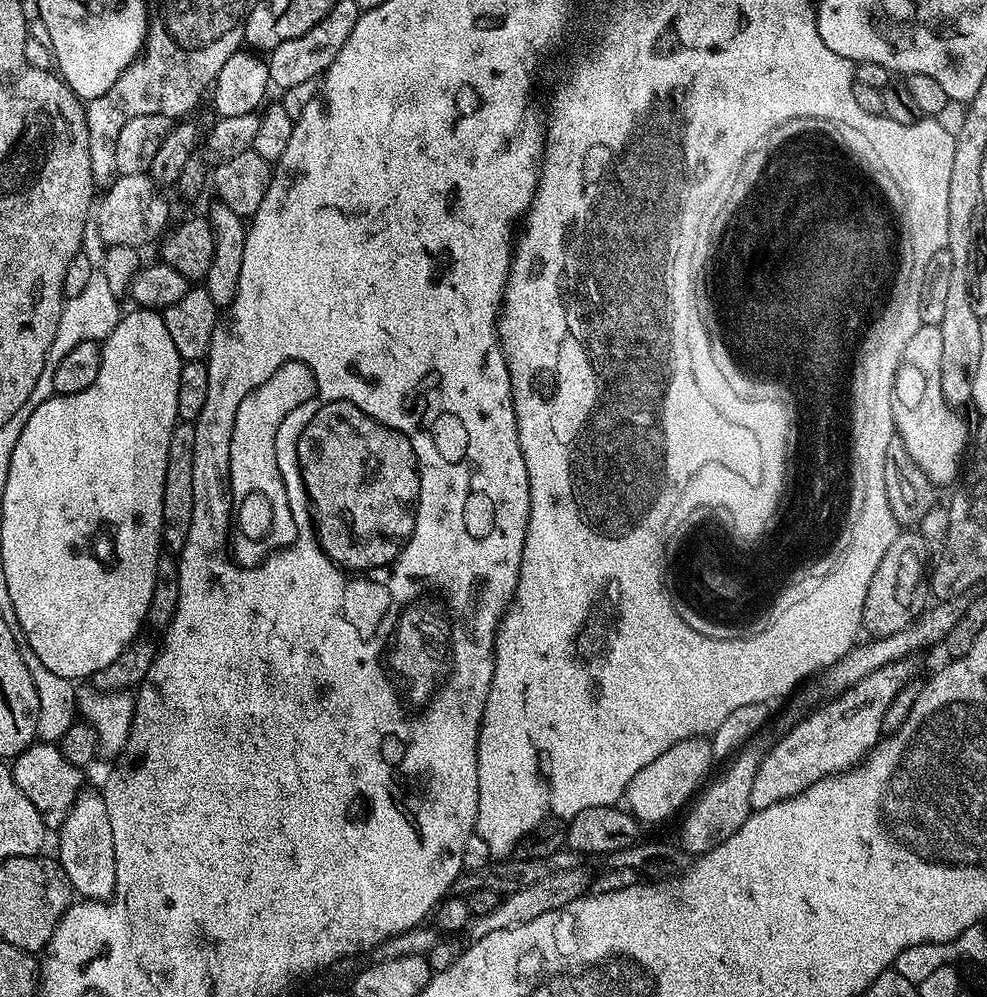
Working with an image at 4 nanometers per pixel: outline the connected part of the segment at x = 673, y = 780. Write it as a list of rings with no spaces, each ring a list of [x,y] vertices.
[[[691,736],[689,740],[680,740],[670,746],[666,754],[658,754],[654,762],[642,766],[642,770],[630,778],[630,786],[624,792],[627,811],[644,826],[660,824],[663,820],[670,819],[701,791],[702,785],[709,779],[708,771],[711,770],[712,763],[712,746],[705,737]]]

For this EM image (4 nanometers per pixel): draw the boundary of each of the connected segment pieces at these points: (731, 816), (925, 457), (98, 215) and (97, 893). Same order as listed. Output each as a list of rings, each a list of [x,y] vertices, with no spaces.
[[[756,746],[745,747],[731,761],[733,764],[716,781],[713,779],[695,797],[694,803],[687,809],[687,812],[689,811],[688,817],[684,820],[684,829],[680,832],[681,841],[679,840],[685,852],[703,854],[714,850],[714,846],[726,842],[726,838],[730,838],[730,834],[737,832],[742,826],[742,822],[746,822],[746,818],[752,815],[754,811],[752,806],[752,787],[754,786],[754,778],[758,774],[758,766],[762,757],[761,749],[758,750],[752,747]]]
[[[922,324],[918,334],[914,334],[914,338],[910,338],[910,342],[906,342],[906,350],[902,350],[902,358],[898,362],[898,370],[894,378],[892,409],[896,423],[895,435],[903,441],[910,458],[914,458],[914,462],[918,462],[918,466],[922,466],[922,470],[932,479],[932,483],[943,486],[943,484],[950,483],[956,475],[957,479],[962,472],[960,455],[963,452],[965,455],[970,444],[970,424],[968,428],[967,422],[960,417],[960,414],[954,414],[942,394],[942,334],[937,325]]]
[[[143,171],[135,172],[129,176],[117,175],[116,179],[107,185],[105,192],[108,193],[101,200],[99,197],[98,203],[94,208],[94,228],[96,224],[96,232],[105,240],[105,245],[130,246],[140,250],[143,249],[143,244],[150,243],[152,239],[155,241],[165,231],[166,225],[164,223],[168,220],[168,204],[164,201],[164,196],[159,191],[163,192],[156,181]]]
[[[81,791],[80,795],[71,807],[70,814],[66,816],[57,829],[58,853],[56,859],[59,861],[66,876],[71,882],[73,891],[83,899],[107,901],[111,899],[117,884],[117,864],[114,858],[113,830],[110,827],[110,816],[107,813],[105,800],[101,793]]]

